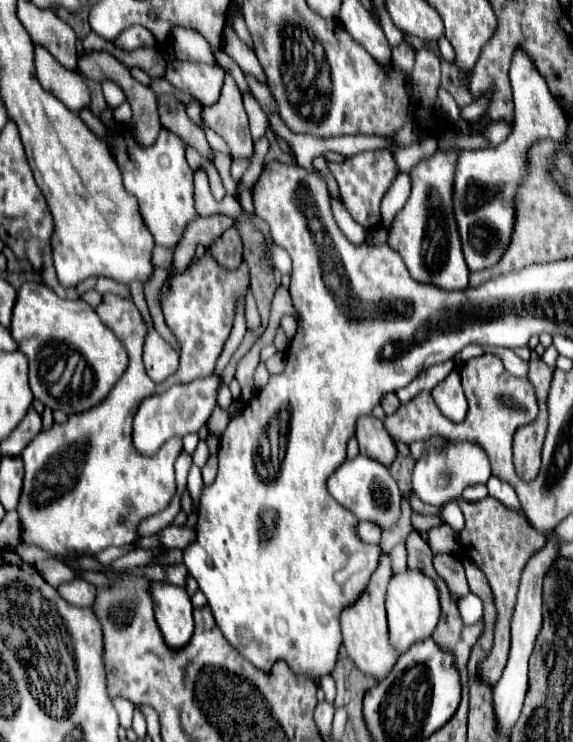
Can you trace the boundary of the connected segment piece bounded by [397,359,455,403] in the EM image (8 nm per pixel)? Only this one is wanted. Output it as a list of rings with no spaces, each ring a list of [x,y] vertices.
[[[449,359],[449,361],[445,361],[445,363],[439,363],[439,365],[433,365],[433,367],[425,369],[425,371],[421,371],[407,387],[403,387],[403,389],[397,391],[399,401],[401,401],[401,403],[407,403],[407,401],[411,401],[417,393],[421,393],[421,391],[431,391],[437,383],[441,383],[441,381],[453,371],[453,365],[455,365],[453,359]]]

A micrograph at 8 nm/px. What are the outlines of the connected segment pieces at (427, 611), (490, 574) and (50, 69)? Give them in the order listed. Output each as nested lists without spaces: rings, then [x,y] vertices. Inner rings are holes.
[[[403,571],[397,573],[387,589],[387,619],[389,619],[389,639],[399,653],[405,653],[413,643],[425,641],[431,637],[441,615],[439,589],[431,577],[425,577],[421,571]]]
[[[461,499],[459,507],[461,507],[461,511],[465,511],[465,527],[461,533],[467,533],[467,537],[461,537],[461,533],[459,533],[459,543],[467,545],[467,547],[471,543],[467,557],[485,573],[491,589],[499,589],[499,593],[493,591],[495,605],[497,605],[497,629],[495,629],[493,653],[489,655],[489,661],[485,665],[481,665],[481,673],[485,673],[485,681],[489,681],[489,685],[495,685],[501,679],[501,673],[503,673],[503,669],[507,665],[507,657],[509,657],[511,617],[513,617],[513,609],[517,603],[521,571],[523,571],[527,559],[545,547],[545,537],[539,531],[535,531],[527,523],[527,519],[523,519],[521,515],[515,513],[515,519],[513,519],[513,511],[509,511],[499,501],[497,503],[481,503],[481,501],[467,503]],[[469,533],[485,533],[487,539],[485,537],[469,537]]]
[[[35,45],[35,71],[43,89],[53,93],[73,113],[89,105],[91,97],[83,77],[77,71],[67,71],[61,67],[41,45]]]

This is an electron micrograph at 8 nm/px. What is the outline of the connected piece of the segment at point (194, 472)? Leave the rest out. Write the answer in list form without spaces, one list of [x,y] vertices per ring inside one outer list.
[[[191,465],[189,469],[189,493],[191,493],[191,499],[197,503],[199,501],[199,495],[201,495],[201,489],[203,489],[203,481],[201,481],[201,469],[197,465]]]

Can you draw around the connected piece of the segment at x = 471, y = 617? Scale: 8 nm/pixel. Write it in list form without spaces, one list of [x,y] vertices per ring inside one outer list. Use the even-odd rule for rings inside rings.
[[[469,593],[467,597],[463,597],[459,601],[459,609],[461,609],[461,617],[469,625],[477,623],[483,617],[483,601],[477,595],[473,595],[473,593]]]

